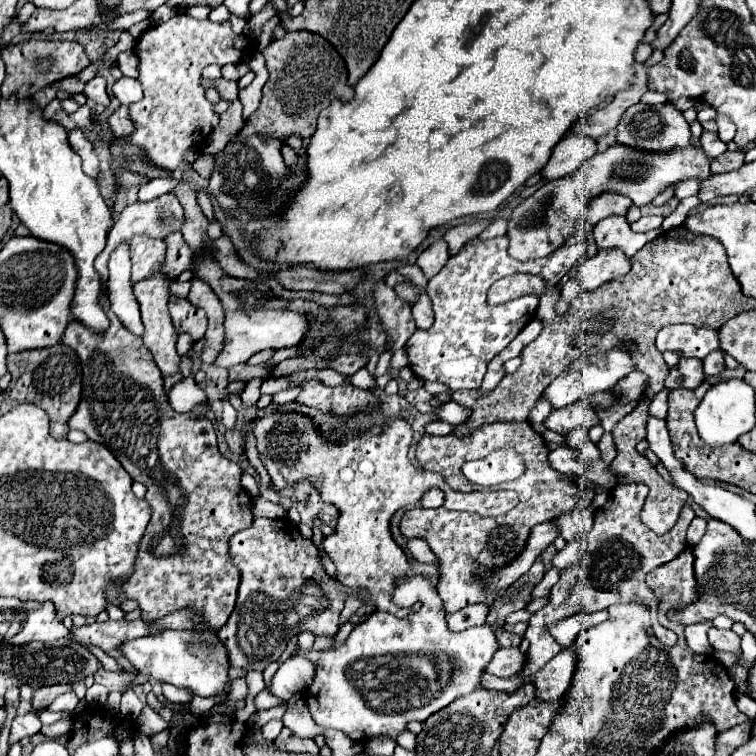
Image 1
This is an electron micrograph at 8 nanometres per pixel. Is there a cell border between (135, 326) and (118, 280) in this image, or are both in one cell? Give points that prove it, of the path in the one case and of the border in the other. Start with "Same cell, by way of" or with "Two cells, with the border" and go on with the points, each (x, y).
Same cell, by way of (123, 303)

